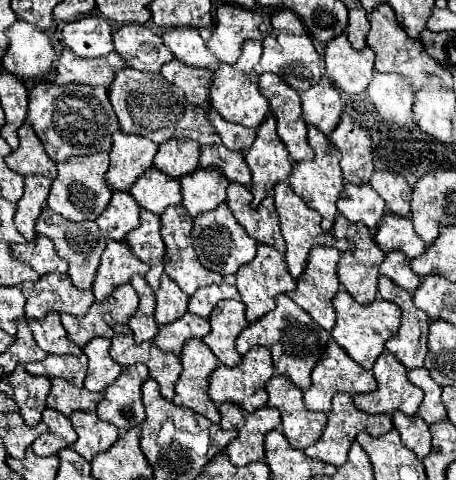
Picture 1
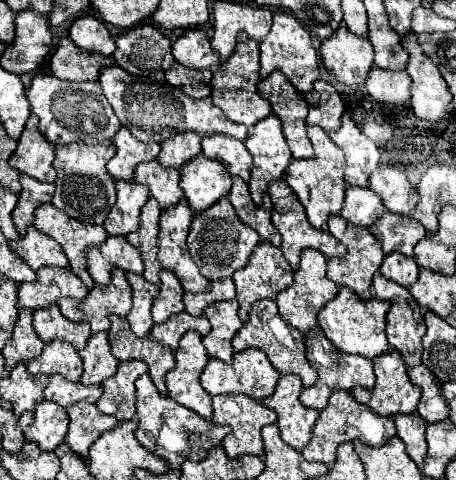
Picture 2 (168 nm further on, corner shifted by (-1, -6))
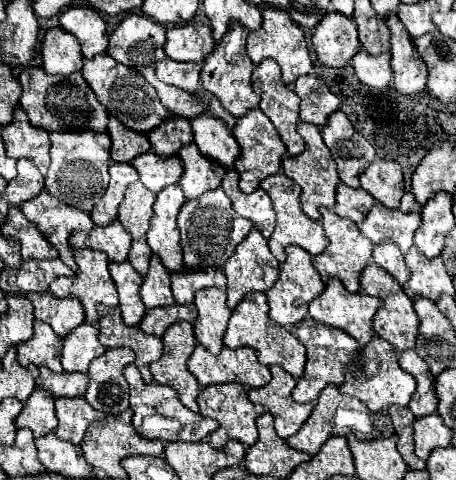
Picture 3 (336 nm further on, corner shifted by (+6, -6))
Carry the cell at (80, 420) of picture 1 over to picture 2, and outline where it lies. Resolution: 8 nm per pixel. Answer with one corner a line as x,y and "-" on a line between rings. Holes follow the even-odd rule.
90,402
72,404
72,408
68,408
68,416
70,416
70,428
66,434
66,442
84,460
88,460
88,448
96,440
96,436
114,428
118,422
114,416
102,414
96,408
96,404

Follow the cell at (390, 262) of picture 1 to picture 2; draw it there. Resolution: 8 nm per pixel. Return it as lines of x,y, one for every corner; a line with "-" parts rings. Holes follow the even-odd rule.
392,252
384,256
380,264
380,274
396,284
412,286
418,280
418,264
414,262
414,258
408,258
400,252

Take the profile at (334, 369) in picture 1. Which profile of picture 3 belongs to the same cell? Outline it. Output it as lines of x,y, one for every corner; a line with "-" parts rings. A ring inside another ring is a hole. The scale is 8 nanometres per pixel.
305,318
305,320
301,320
299,324
295,324
291,328
291,334
307,348
305,372
297,380
297,386
293,390
293,400
295,402
299,402
299,404
313,402
313,400
317,400
319,392
327,384
341,386
345,382
347,374
351,374
351,372
359,374
361,372
361,364
359,364
359,350
361,350
361,346
351,336
345,336
345,332
341,332
337,328
329,328
329,326
321,324
321,322
315,322
313,318

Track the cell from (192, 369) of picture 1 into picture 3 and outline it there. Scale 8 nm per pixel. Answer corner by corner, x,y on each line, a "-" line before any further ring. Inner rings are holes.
177,322
173,324
173,328
169,328
169,332
165,332
161,340
165,344
163,356
161,360
151,364
151,374
155,382
171,386
187,408
199,412
197,398
201,386
195,380
195,376
187,370
187,360
197,346
193,326
189,322

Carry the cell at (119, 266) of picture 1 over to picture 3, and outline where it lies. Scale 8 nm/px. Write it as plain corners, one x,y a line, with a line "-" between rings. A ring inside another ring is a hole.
115,220
113,224
109,224
105,228
95,226
93,232
89,232
89,234
73,232
69,244
71,244
71,248
91,248
91,250
105,252
111,262
121,264
127,260
127,254
131,250
131,236

